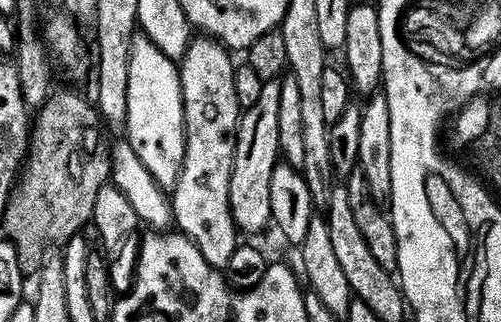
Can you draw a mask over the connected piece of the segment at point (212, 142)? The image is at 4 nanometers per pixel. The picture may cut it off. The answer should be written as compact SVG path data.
M196 36L189 41L187 51L179 61L180 87L182 88L183 96L185 154L183 156L183 164L178 181L173 186L170 196L170 201L172 203L172 217L175 227L195 243L198 250L202 253L203 259L206 260L207 263L219 270L222 270L225 264L229 262L231 253L234 252L234 248L239 245L240 242L239 238L236 238L238 237L238 231L236 225L233 224L232 213L229 211L229 184L230 172L233 168L233 149L236 146L237 124L240 122L242 111L238 104L238 98L235 95L234 89L234 70L236 66L234 62L231 62L229 57L231 57L229 51L221 46L217 40L207 36Z

